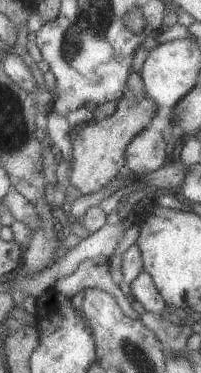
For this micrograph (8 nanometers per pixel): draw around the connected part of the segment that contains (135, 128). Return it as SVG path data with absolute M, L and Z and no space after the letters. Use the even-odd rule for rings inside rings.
M143 71L132 72L126 95L119 101L118 111L104 121L96 119L95 123L88 123L73 140L74 165L69 179L74 181L74 185L82 193L92 195L100 189L105 189L106 185L110 185L122 173L122 167L129 165L130 145L140 133L152 125L152 121L158 116L158 111L160 105L150 97Z

